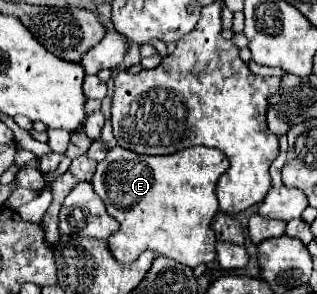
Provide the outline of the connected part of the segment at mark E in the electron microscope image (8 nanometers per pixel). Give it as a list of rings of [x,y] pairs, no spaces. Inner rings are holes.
[[[122,146],[108,150],[108,156],[102,162],[98,162],[92,186],[96,194],[104,200],[108,214],[120,222],[118,232],[114,232],[108,238],[112,256],[118,262],[134,262],[140,256],[140,252],[152,250],[190,268],[212,262],[216,258],[216,234],[212,234],[212,218],[218,214],[216,182],[228,170],[228,166],[230,162],[222,150],[206,146],[184,148],[170,156],[142,156]]]

